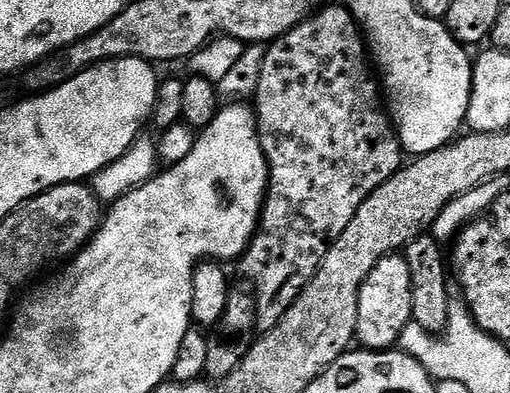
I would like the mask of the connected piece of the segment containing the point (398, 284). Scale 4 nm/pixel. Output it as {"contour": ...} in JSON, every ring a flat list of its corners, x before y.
{"contour":[[387,255,380,258,370,273,364,278,356,294,356,338,365,347,391,347,403,324,410,320,412,308,413,282,411,269,406,258,399,255]]}

